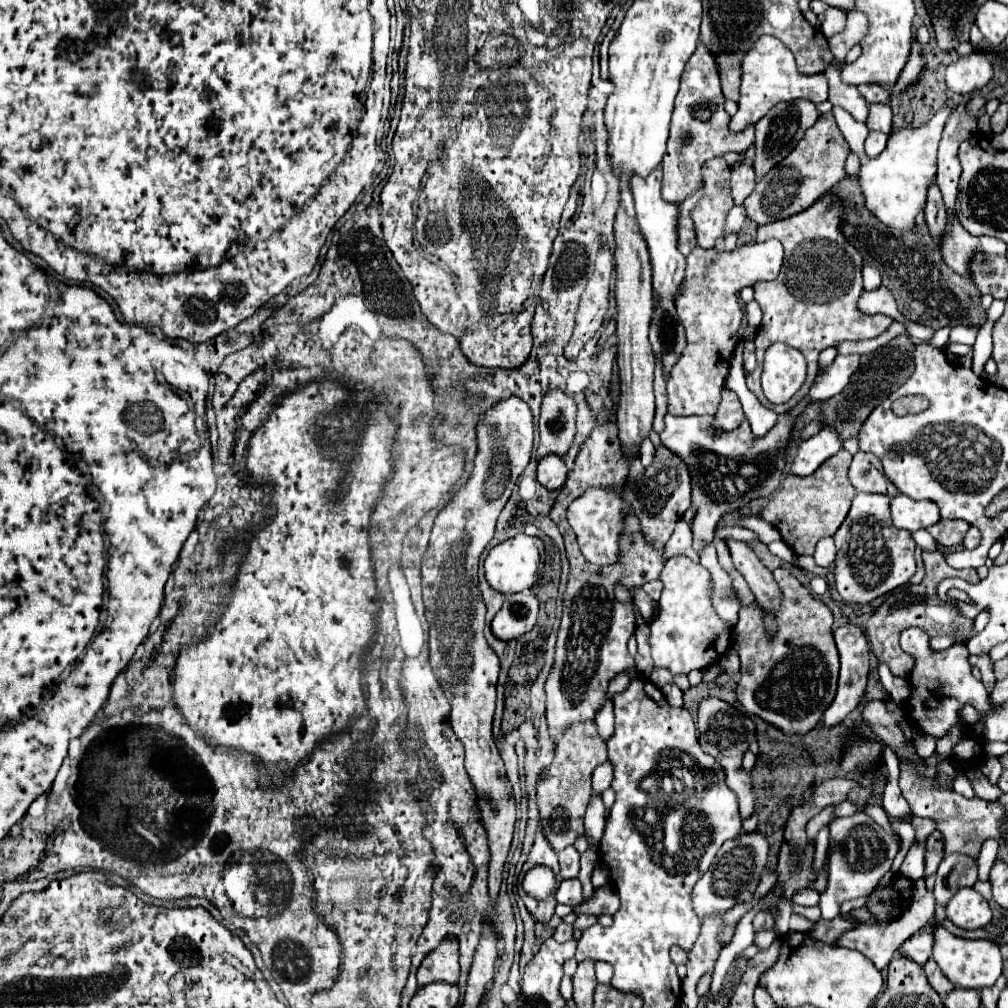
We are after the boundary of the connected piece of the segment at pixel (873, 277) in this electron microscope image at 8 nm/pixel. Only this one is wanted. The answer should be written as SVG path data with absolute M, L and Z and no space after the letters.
M864 265L862 275L864 275L864 289L866 289L866 291L870 291L870 289L878 289L878 285L880 285L880 273L878 273L876 267L872 267L872 265Z

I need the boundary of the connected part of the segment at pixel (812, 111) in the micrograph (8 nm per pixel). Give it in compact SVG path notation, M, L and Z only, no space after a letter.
M794 99L788 103L778 103L774 105L758 123L756 123L756 157L754 157L754 169L756 177L762 179L778 161L782 161L794 147L796 143L804 137L804 131L816 123L820 117L816 105L808 99Z

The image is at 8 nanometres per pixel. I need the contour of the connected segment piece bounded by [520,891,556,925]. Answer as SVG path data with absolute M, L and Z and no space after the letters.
M522 891L520 895L522 895L522 899L524 899L526 909L532 913L534 921L536 921L536 923L540 923L540 925L548 925L548 921L550 921L550 919L552 919L552 915L554 915L554 907L556 907L554 895L550 895L550 897L548 897L548 899L544 899L544 901L536 901L536 899L528 897L524 891Z

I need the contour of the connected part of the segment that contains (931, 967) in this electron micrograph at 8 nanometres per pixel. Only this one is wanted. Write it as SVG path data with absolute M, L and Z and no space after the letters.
M930 959L926 965L924 965L924 971L926 971L926 977L930 981L930 985L940 993L940 997L946 997L950 993L950 989L954 989L954 985L944 977L944 973L940 971L940 967L936 965L934 959Z

